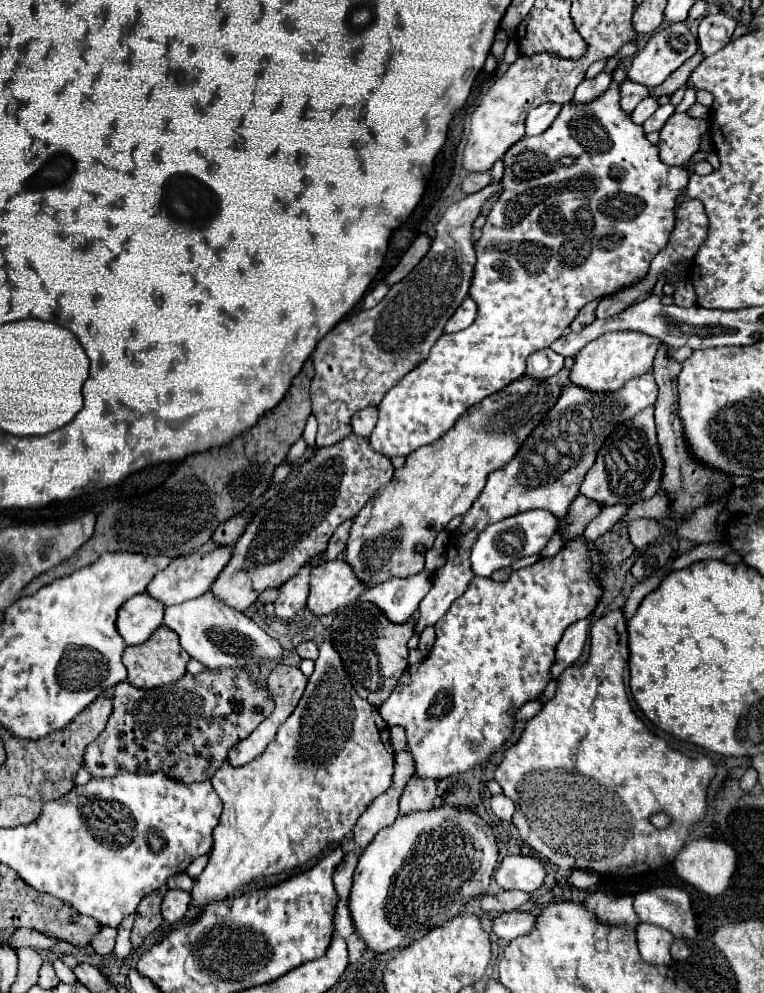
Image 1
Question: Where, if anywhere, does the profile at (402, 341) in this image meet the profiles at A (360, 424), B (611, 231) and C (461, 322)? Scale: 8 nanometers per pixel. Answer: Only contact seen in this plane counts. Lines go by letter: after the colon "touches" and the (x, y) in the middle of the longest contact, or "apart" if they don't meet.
A: touches (356, 412)
B: touches (411, 370)
C: touches (452, 315)

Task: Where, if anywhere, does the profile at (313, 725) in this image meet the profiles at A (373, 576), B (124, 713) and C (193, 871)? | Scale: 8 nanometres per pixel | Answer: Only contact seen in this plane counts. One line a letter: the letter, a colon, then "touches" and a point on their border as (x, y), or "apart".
A: apart
B: touches (218, 769)
C: touches (203, 870)

